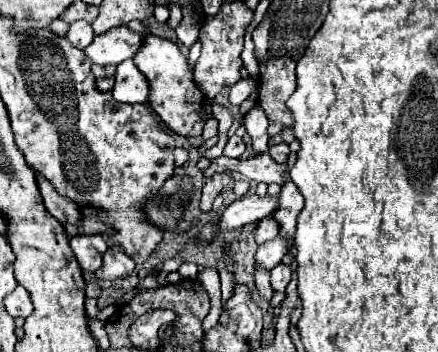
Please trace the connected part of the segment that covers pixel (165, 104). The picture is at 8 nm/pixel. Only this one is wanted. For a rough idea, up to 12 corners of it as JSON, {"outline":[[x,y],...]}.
{"outline":[[144,34],[132,58],[150,108],[182,136],[200,136],[202,92],[180,48]]}

